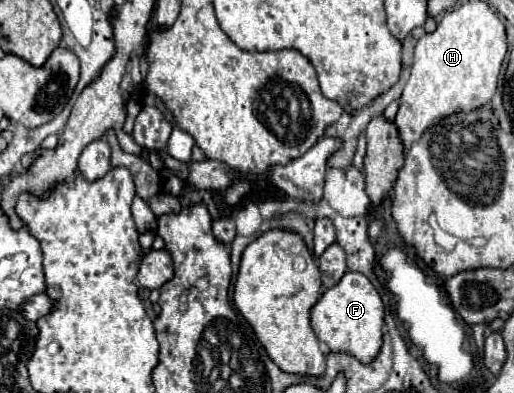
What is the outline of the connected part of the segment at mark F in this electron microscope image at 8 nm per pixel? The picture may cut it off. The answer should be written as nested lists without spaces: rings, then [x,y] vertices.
[[[346,271],[340,283],[326,289],[324,295],[310,311],[310,325],[320,341],[324,341],[330,351],[350,353],[362,363],[370,363],[382,345],[382,323],[384,323],[384,305],[374,289],[374,285],[356,271]]]

